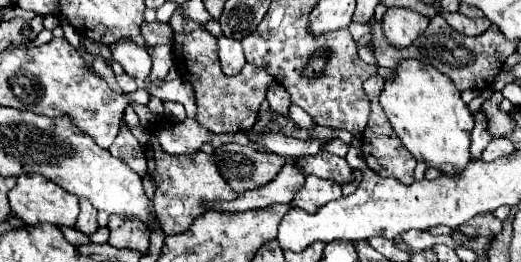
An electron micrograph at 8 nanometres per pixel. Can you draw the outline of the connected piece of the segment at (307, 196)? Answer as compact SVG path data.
M306 177L306 183L298 189L292 205L306 209L308 213L316 213L322 205L332 199L342 197L342 189L336 181L326 181L318 177Z

